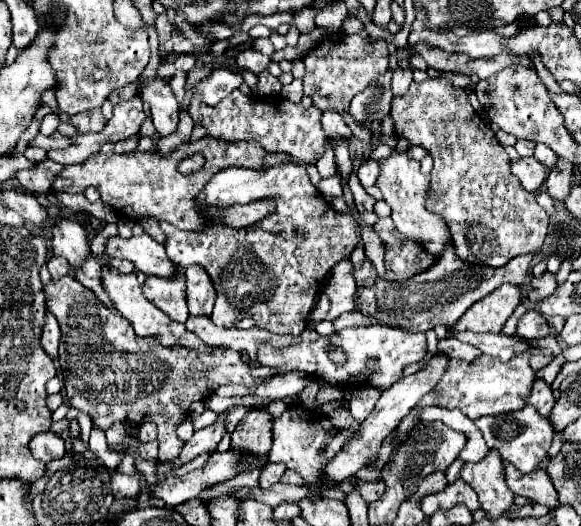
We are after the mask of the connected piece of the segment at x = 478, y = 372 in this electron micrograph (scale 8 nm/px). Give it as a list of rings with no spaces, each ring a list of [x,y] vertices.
[[[523,354],[507,364],[499,360],[491,360],[491,356],[479,356],[475,362],[463,362],[457,358],[451,358],[451,364],[443,376],[443,380],[437,384],[437,402],[435,406],[453,410],[459,408],[469,420],[477,420],[481,416],[497,416],[505,412],[515,412],[523,408],[523,400],[527,392],[531,392],[535,372],[529,366],[529,354]]]

